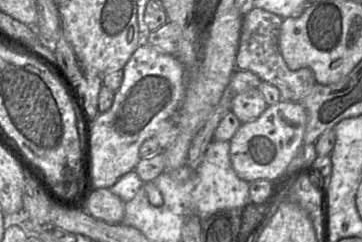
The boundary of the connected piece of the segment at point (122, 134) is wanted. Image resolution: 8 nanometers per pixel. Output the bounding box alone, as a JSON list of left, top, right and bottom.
[88,43,185,193]

